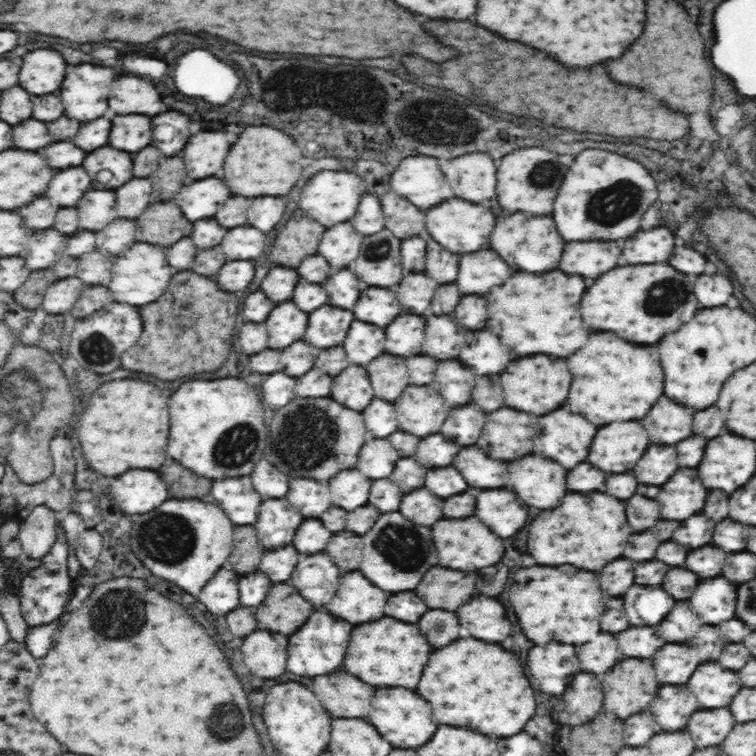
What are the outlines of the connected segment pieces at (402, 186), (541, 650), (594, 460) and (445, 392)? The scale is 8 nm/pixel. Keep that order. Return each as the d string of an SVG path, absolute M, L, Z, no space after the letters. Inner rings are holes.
M430 156L406 158L400 168L392 174L392 191L408 199L414 206L426 210L442 198L454 198L454 191L442 172L438 170L438 160Z
M546 644L534 646L528 652L526 668L534 678L534 686L548 694L562 694L570 686L570 678L578 672L578 658L574 646L568 644Z
M612 422L596 432L586 460L604 472L622 474L634 468L648 446L650 438L640 422Z
M440 362L432 386L442 394L450 406L464 406L470 402L476 374L460 362Z

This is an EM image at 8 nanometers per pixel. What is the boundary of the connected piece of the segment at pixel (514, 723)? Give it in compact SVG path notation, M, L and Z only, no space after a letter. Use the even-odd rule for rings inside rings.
M460 638L454 640L452 644L438 648L422 674L418 692L432 704L434 716L440 720L440 724L450 724L450 726L470 726L476 728L478 732L490 736L514 736L518 732L524 730L524 724L532 718L534 708L536 708L536 700L534 700L534 690L530 688L524 672L522 672L522 664L520 660L504 650L498 644L488 644L476 638Z

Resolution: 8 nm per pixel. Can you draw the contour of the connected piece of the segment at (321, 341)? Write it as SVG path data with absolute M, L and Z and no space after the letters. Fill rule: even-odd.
M322 306L310 314L308 330L304 340L316 348L332 348L338 346L346 338L346 332L354 320L354 314L348 310Z

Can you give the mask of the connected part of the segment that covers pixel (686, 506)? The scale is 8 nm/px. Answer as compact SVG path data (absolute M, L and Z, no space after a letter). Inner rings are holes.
M680 468L658 494L658 504L664 520L686 520L704 508L708 492L704 490L698 472Z

